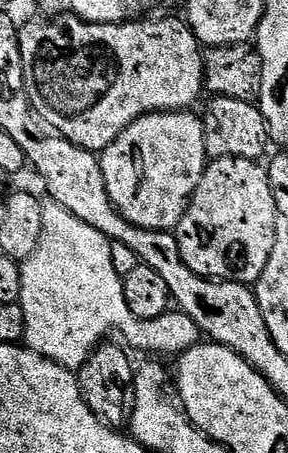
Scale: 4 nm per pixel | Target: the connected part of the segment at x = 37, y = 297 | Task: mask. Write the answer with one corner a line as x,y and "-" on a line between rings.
51,202
44,207
41,242
34,254
21,264
23,270
21,303
27,326
26,347
57,362
63,368
79,370
94,354
95,349
110,337
107,336
110,332
120,332
131,343
132,351
173,356
182,355
202,341
203,335
196,322
178,309
170,309
158,318
137,319
133,310
129,310
129,302
125,302
123,277
114,269
111,243
105,234
77,218
65,206

